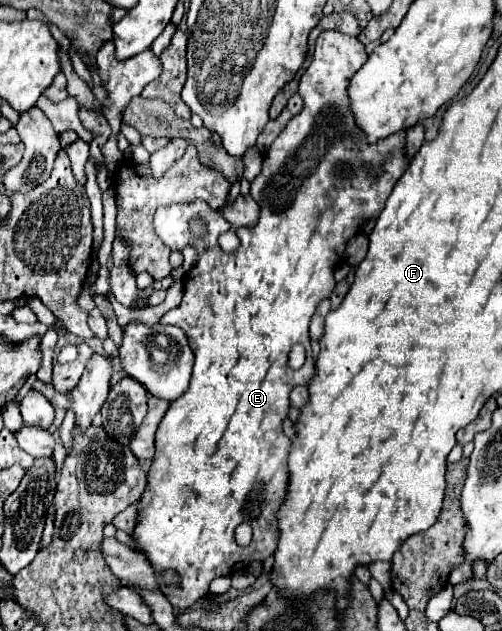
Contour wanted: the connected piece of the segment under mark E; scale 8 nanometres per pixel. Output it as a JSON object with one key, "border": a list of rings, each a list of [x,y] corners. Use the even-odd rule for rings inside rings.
{"border":[[[323,31],[319,37],[317,37],[317,43],[315,43],[315,53],[313,53],[313,61],[309,65],[309,69],[303,73],[301,81],[299,81],[299,95],[301,99],[305,101],[305,107],[299,115],[295,115],[287,127],[281,131],[281,135],[273,141],[269,153],[265,155],[263,159],[263,171],[261,175],[251,183],[251,197],[259,203],[261,207],[261,217],[257,221],[255,227],[239,227],[235,233],[237,237],[241,239],[241,245],[237,247],[237,251],[233,253],[223,253],[219,243],[217,243],[217,237],[225,231],[229,231],[229,223],[223,219],[221,211],[213,211],[207,203],[203,201],[195,201],[195,203],[179,203],[179,205],[171,205],[171,207],[161,207],[157,209],[157,215],[155,215],[155,231],[157,235],[173,247],[173,251],[181,251],[185,245],[193,245],[199,253],[199,261],[197,265],[187,273],[185,281],[183,281],[183,301],[177,309],[165,313],[159,321],[163,325],[175,325],[175,327],[181,327],[189,339],[189,347],[193,347],[193,357],[195,357],[195,363],[193,363],[193,371],[191,371],[191,383],[189,383],[189,389],[187,393],[183,393],[179,399],[175,399],[165,417],[161,419],[159,427],[157,427],[157,433],[155,433],[155,457],[153,457],[153,463],[151,463],[151,469],[147,473],[147,487],[145,487],[145,493],[141,495],[141,501],[139,501],[139,519],[137,519],[137,527],[131,535],[131,539],[135,541],[133,549],[143,553],[147,557],[147,561],[151,563],[151,567],[155,569],[155,573],[165,573],[167,569],[173,569],[177,571],[179,575],[179,583],[174,585],[161,587],[162,592],[169,599],[169,603],[173,605],[175,611],[185,611],[189,607],[193,607],[199,599],[203,599],[209,591],[209,583],[215,579],[215,577],[221,577],[221,575],[231,575],[235,571],[241,571],[241,569],[247,569],[249,563],[253,561],[265,561],[273,551],[275,551],[275,543],[277,543],[277,509],[281,505],[281,499],[285,495],[285,489],[287,489],[287,469],[285,469],[285,459],[287,459],[287,453],[289,453],[289,437],[283,433],[281,429],[281,423],[283,419],[287,417],[287,409],[289,409],[289,391],[299,385],[299,383],[309,383],[309,379],[313,377],[313,369],[315,369],[315,361],[311,357],[311,345],[309,345],[309,321],[311,321],[311,315],[315,313],[315,307],[321,299],[327,299],[331,295],[331,291],[335,289],[335,279],[333,279],[333,271],[335,267],[343,261],[343,253],[345,253],[345,243],[349,241],[349,237],[357,235],[359,231],[359,225],[361,221],[365,219],[377,219],[381,209],[385,207],[385,201],[387,197],[391,195],[395,183],[399,181],[399,177],[405,173],[409,161],[405,159],[405,131],[399,131],[395,135],[389,135],[387,139],[381,139],[377,143],[367,143],[365,139],[365,133],[355,125],[355,119],[353,119],[353,113],[349,109],[349,97],[347,97],[347,85],[349,85],[349,79],[357,73],[357,69],[367,61],[367,53],[365,53],[365,47],[363,43],[357,39],[357,37],[349,37],[349,35],[343,35],[339,31]],[[341,163],[347,163],[351,167],[351,173],[349,177],[343,177],[337,169],[337,165]],[[193,219],[201,219],[205,221],[205,235],[201,237],[195,237],[191,233],[191,221]],[[295,343],[303,343],[305,349],[307,349],[307,361],[301,369],[293,371],[289,369],[287,365],[287,355],[289,355],[289,349],[295,345]],[[241,523],[249,523],[253,527],[253,541],[249,547],[239,547],[237,543],[233,543],[233,531],[237,525]]]}

